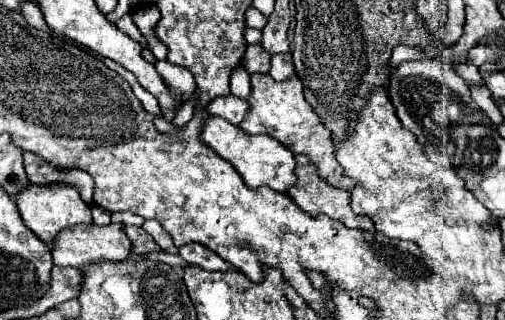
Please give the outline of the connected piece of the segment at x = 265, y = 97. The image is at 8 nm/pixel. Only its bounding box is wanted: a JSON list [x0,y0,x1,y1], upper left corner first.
[239,74,351,188]

